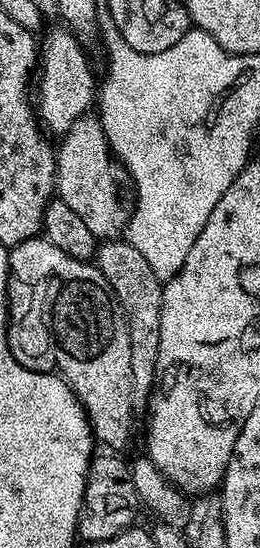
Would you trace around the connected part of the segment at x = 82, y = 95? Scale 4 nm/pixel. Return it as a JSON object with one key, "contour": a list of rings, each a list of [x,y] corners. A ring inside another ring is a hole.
{"contour":[[[68,28],[53,30],[39,50],[39,77],[35,82],[35,113],[50,135],[60,136],[75,124],[95,102],[98,79],[93,79],[93,66],[85,55],[83,42]]]}

